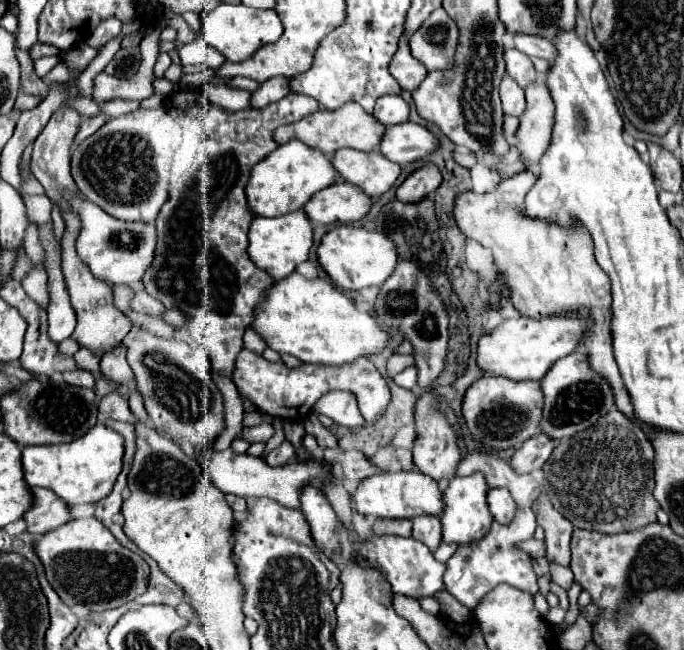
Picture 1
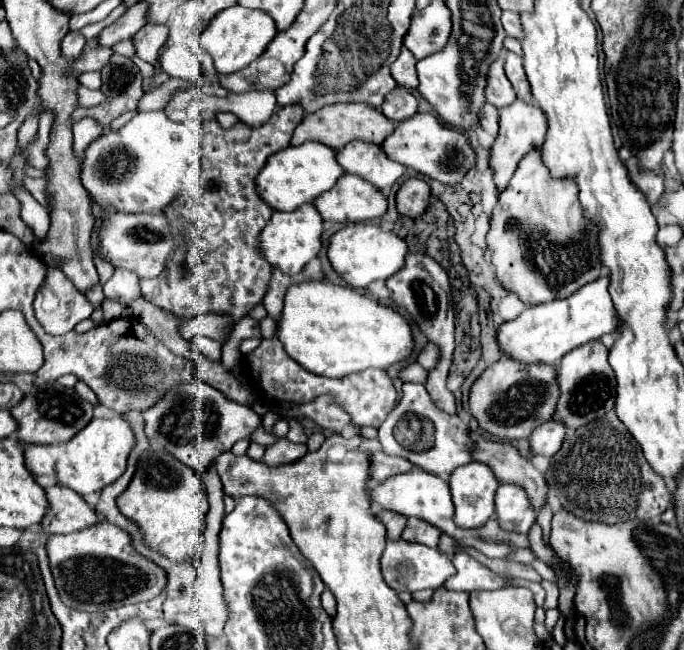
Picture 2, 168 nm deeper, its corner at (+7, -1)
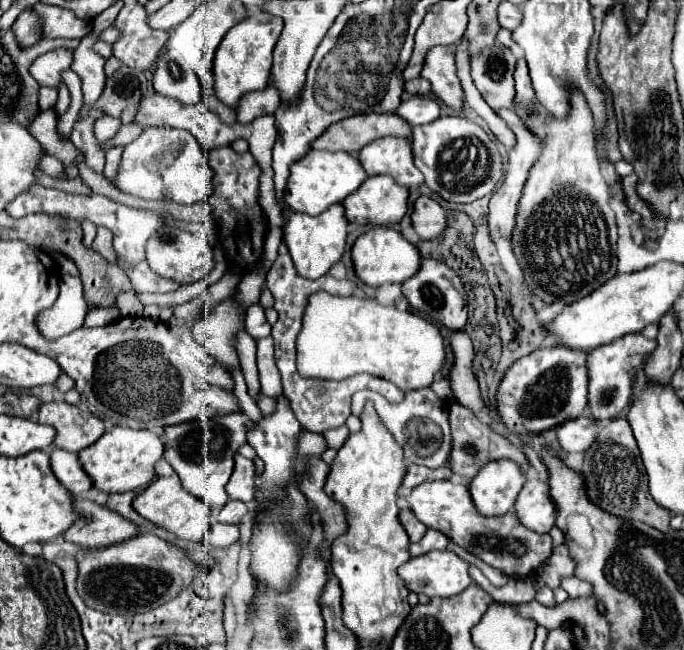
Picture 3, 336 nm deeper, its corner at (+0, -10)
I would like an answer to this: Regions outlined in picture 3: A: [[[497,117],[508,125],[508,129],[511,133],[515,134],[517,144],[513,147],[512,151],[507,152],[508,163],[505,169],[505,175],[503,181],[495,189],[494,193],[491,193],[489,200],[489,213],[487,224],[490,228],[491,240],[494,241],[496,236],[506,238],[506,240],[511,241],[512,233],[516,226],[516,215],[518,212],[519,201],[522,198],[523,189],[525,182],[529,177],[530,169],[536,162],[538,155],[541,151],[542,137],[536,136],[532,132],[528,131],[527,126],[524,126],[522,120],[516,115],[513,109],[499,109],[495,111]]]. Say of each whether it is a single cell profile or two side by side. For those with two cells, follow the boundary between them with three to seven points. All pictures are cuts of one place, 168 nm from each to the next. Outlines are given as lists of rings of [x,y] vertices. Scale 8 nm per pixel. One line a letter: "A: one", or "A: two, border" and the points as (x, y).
A: one

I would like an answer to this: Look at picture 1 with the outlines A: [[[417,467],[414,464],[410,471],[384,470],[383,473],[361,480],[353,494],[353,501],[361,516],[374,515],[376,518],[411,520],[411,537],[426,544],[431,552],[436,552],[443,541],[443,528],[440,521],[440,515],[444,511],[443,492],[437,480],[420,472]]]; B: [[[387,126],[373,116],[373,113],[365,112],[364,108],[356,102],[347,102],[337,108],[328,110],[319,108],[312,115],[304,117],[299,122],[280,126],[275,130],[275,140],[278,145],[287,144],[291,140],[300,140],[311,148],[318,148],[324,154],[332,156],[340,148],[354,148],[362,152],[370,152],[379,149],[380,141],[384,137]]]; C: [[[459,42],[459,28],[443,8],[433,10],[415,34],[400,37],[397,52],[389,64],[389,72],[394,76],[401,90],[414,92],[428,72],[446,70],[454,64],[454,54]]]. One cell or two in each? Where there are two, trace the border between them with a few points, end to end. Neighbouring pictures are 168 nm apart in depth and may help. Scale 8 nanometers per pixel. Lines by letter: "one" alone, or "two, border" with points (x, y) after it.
A: two, border (439, 517), (432, 514), (421, 514), (415, 515), (410, 519)
B: one
C: two, border (410, 36), (408, 38), (410, 52), (428, 71)

